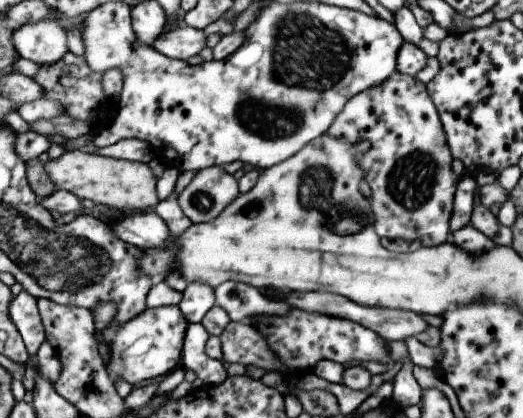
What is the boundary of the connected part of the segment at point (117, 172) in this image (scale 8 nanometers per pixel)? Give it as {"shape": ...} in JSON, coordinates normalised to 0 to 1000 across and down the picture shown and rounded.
{"shape":[[[128,359],[113,378],[82,390],[82,407],[103,455],[124,455],[153,478],[172,478],[180,490],[193,488],[216,505],[228,502],[235,517],[275,507],[302,488],[294,447],[298,428],[285,397],[270,388],[220,383],[151,359]]]}

